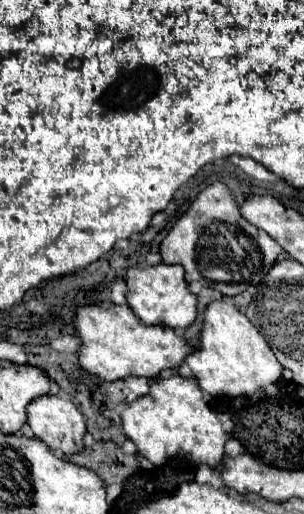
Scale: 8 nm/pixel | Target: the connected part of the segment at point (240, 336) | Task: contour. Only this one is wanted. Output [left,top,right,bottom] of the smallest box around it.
[186,300,284,396]

